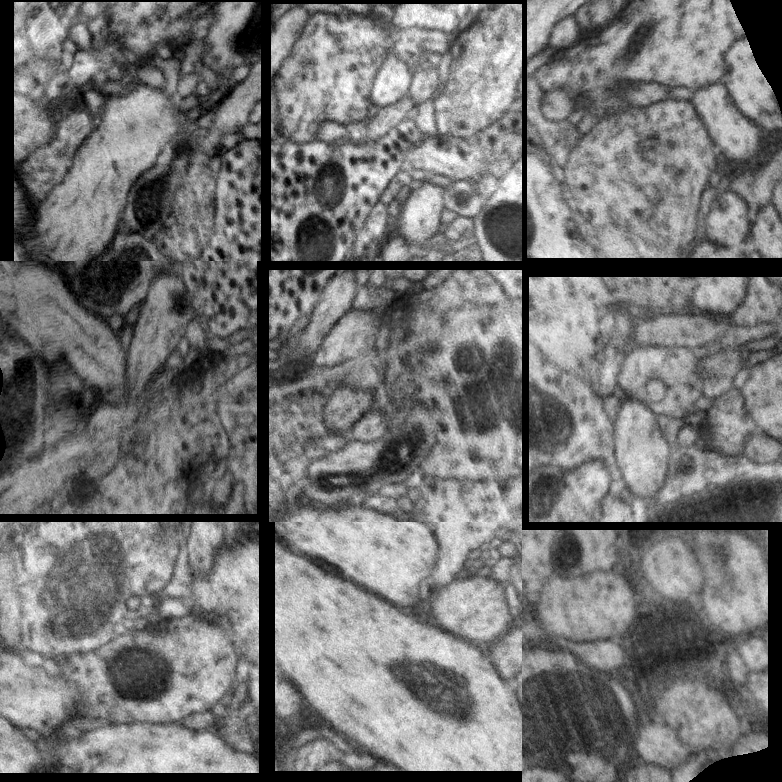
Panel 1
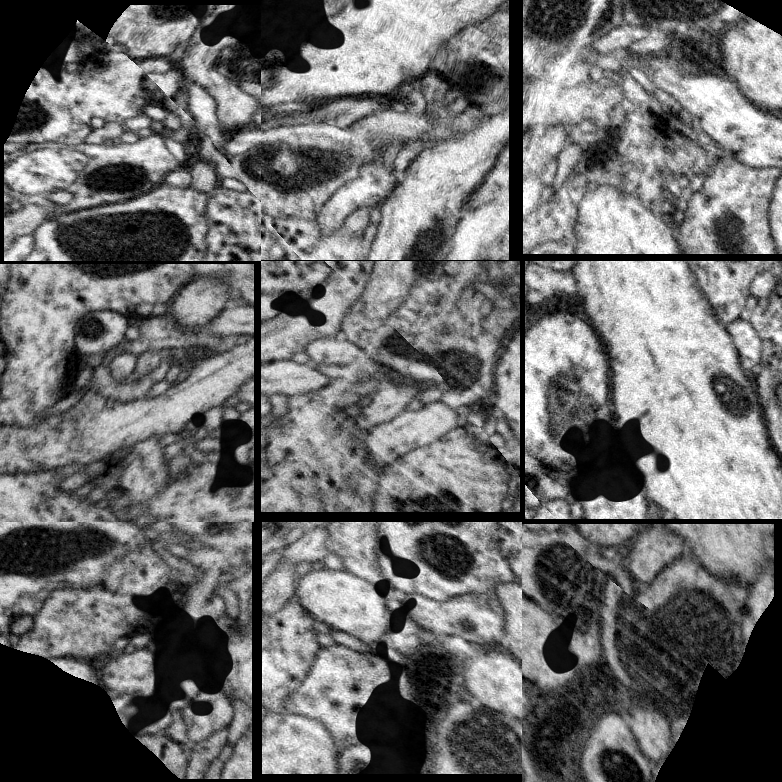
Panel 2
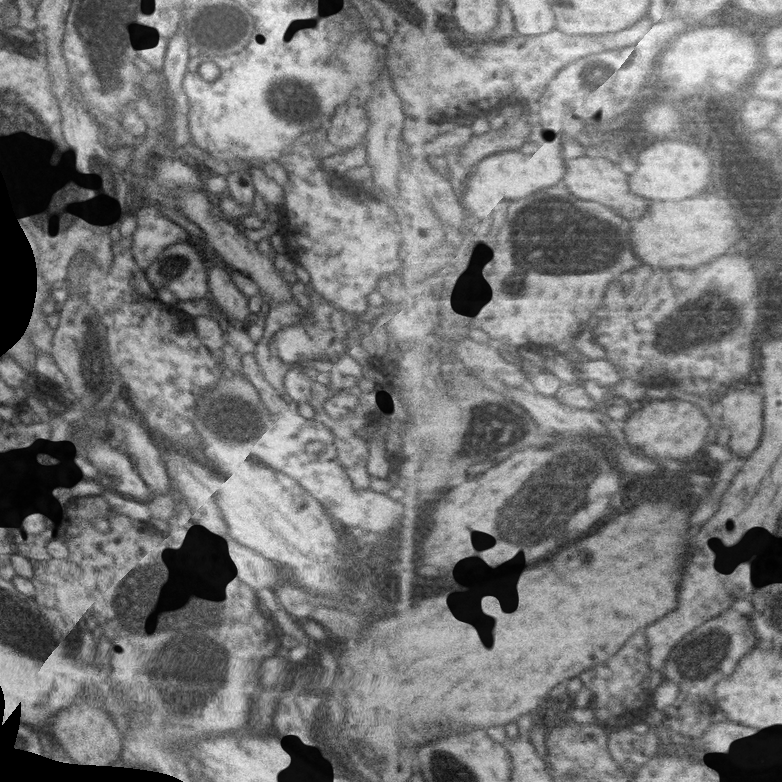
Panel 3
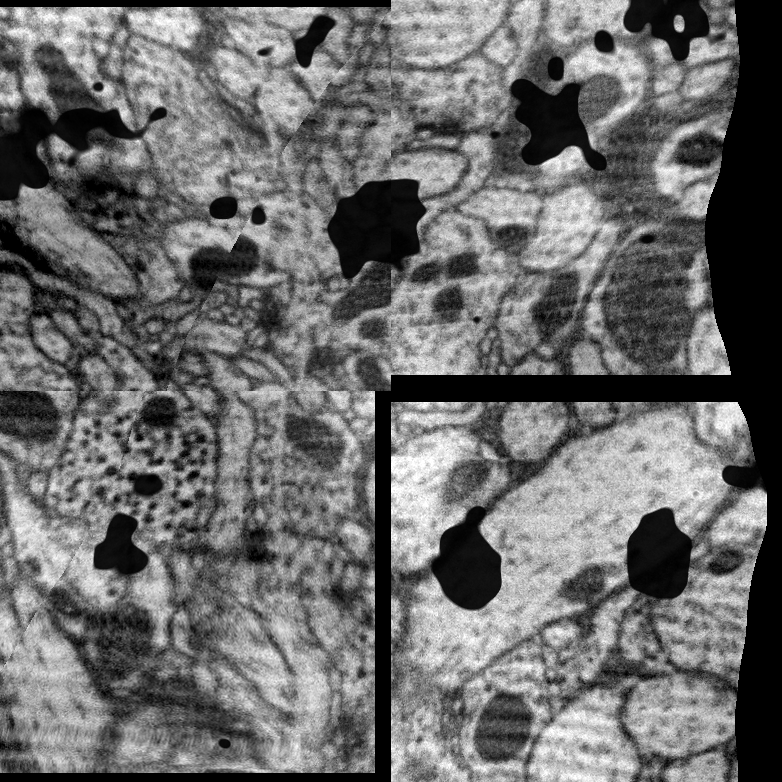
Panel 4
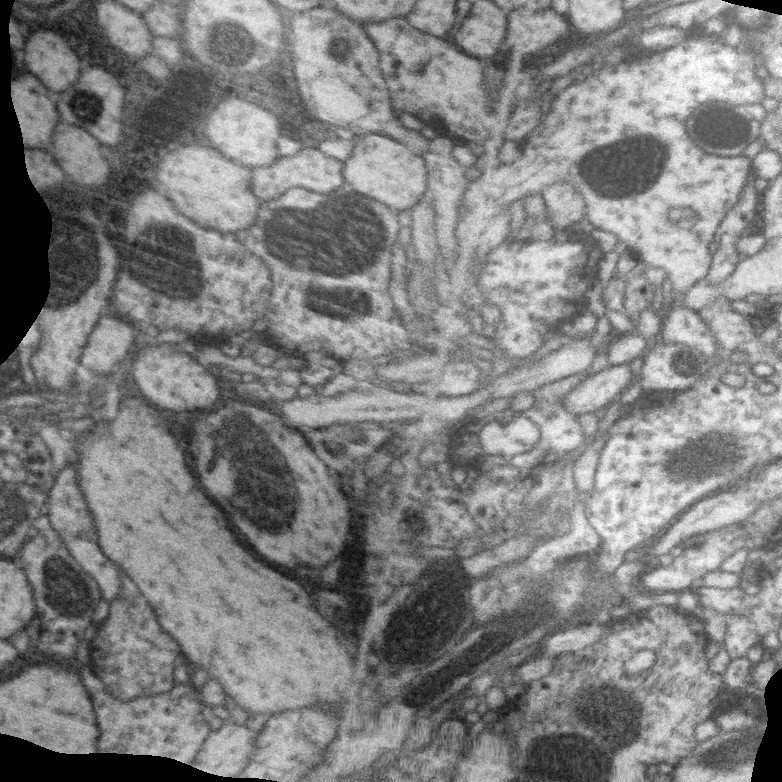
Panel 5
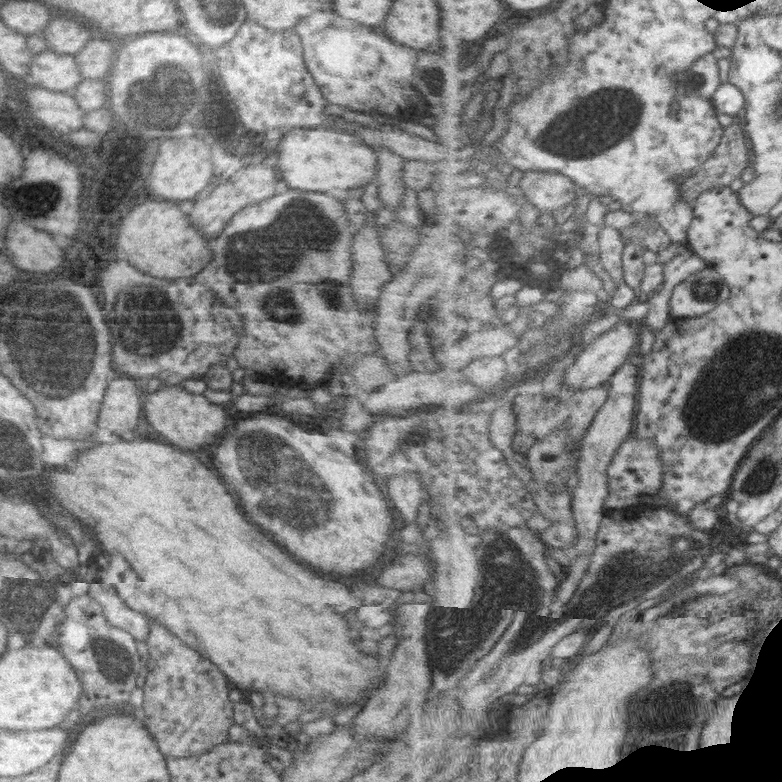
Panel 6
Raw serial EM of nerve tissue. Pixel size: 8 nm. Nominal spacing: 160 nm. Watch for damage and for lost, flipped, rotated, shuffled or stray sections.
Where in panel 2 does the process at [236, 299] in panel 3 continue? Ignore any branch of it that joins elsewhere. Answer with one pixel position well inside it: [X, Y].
[235, 320]

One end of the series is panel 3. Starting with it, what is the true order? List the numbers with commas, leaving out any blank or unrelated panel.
3, 5, 6, 2, 4, 1

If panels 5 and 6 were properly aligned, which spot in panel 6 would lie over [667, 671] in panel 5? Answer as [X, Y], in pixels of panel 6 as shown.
[757, 610]

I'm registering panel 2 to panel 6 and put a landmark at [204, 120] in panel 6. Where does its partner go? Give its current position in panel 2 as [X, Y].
[451, 696]

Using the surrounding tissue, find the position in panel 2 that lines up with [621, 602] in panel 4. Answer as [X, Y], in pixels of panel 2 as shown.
[775, 405]

